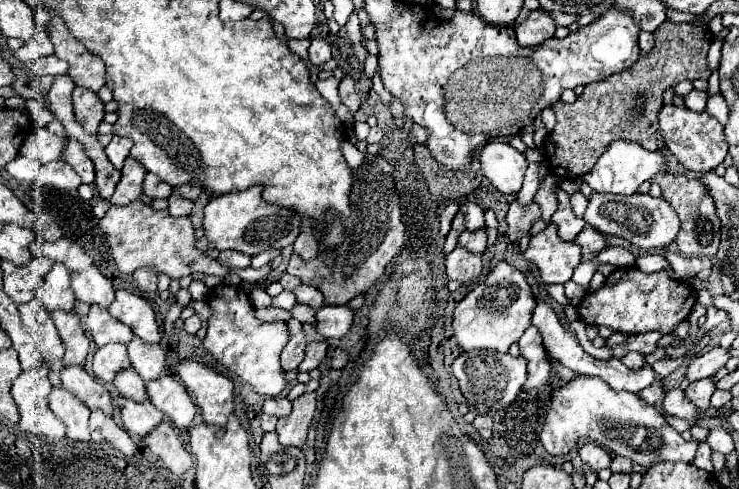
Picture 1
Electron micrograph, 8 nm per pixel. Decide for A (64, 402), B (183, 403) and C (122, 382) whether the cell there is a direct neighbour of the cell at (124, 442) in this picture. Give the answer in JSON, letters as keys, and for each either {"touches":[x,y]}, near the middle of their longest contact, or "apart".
{"A":{"touches":[88,424]},"B":"apart","C":"apart"}

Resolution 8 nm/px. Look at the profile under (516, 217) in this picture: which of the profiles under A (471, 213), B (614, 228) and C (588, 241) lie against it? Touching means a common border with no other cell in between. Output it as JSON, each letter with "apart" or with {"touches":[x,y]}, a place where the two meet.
{"A":"apart","B":"apart","C":"apart"}

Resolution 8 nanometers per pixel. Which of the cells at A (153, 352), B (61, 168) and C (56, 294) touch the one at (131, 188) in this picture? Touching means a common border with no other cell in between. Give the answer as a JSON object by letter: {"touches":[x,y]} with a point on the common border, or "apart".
{"A":"apart","B":"apart","C":"apart"}

